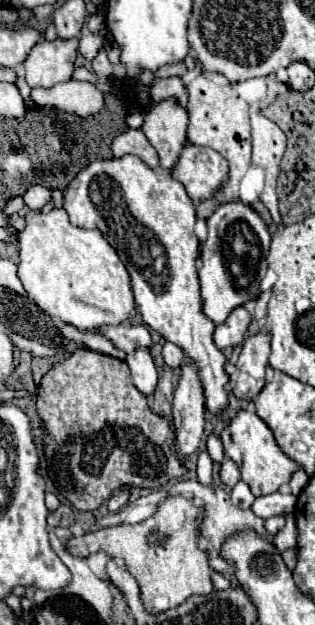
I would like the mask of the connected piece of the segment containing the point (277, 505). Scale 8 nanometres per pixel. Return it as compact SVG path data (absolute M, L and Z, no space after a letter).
M276 492L276 494L268 494L268 496L256 498L256 502L252 506L252 512L266 520L266 518L272 518L272 516L290 514L294 510L294 504L296 504L296 496L294 494Z

